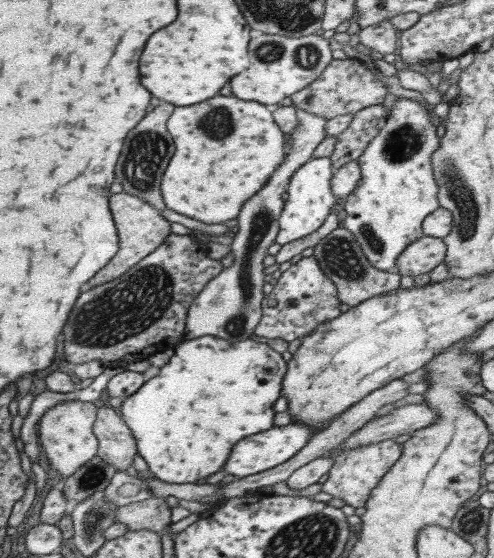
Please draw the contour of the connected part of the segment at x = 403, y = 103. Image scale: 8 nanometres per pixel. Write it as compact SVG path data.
M396 97L394 102L392 102L392 108L386 112L384 125L378 130L378 133L371 138L367 143L367 146L363 149L363 154L359 156L357 160L357 165L359 165L360 170L360 179L358 180L357 186L346 196L343 200L343 210L345 210L345 218L341 220L342 227L345 230L348 230L353 238L357 241L357 244L360 246L362 253L365 255L367 262L370 265L373 265L373 268L376 268L380 271L393 272L396 270L394 268L395 259L401 254L401 251L409 246L414 240L417 240L419 237L423 236L422 225L423 219L430 213L433 212L436 208L439 208L438 200L436 199L436 194L438 191L436 180L433 178L433 169L429 158L431 154L435 152L437 145L440 143L440 138L437 137L435 133L435 128L429 119L430 110L433 106L424 107L419 102L415 102L409 98Z

